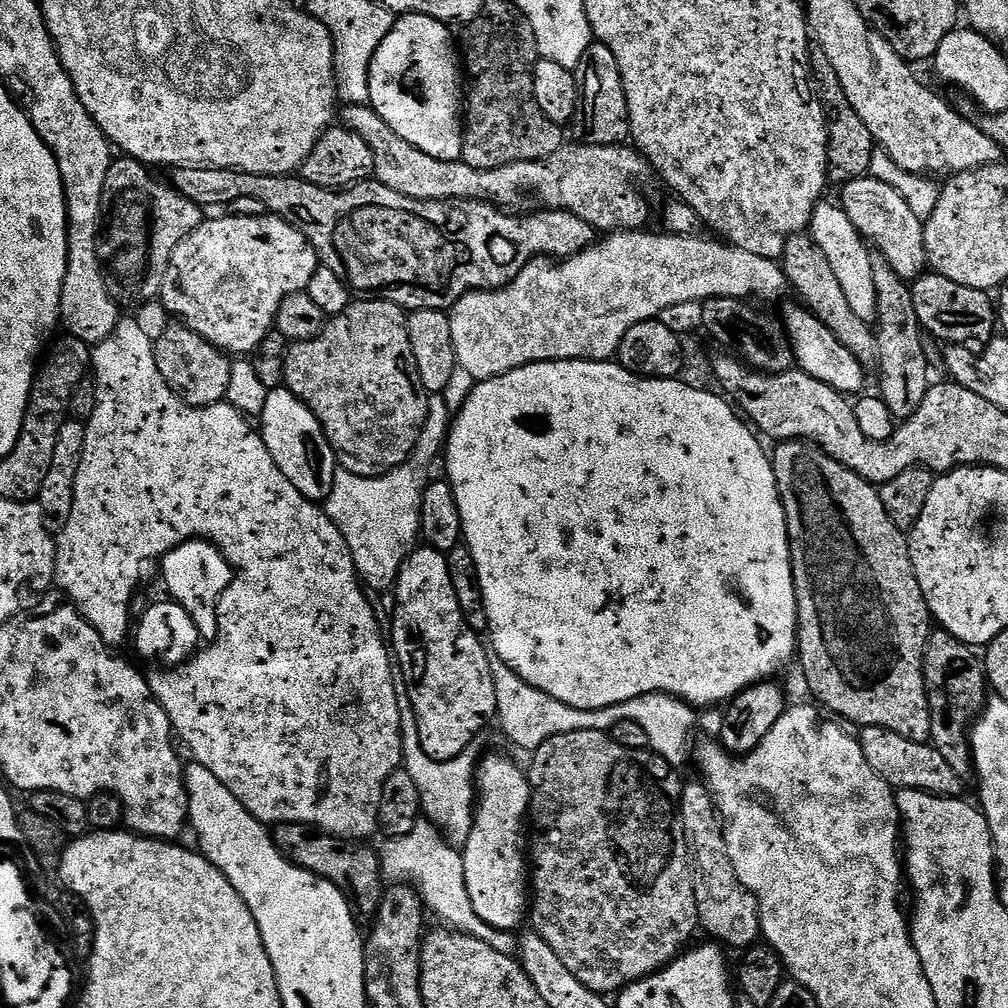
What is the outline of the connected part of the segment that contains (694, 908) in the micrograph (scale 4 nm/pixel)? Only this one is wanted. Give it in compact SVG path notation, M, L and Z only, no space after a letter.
M574 730L570 734L558 734L531 753L532 765L527 765L526 775L532 788L530 805L530 928L539 934L558 954L562 966L582 982L592 992L601 994L619 993L645 976L659 972L666 964L672 963L678 953L689 943L695 932L698 932L698 902L694 894L692 869L688 845L684 842L684 829L680 826L678 805L682 795L682 780L676 777L677 769L651 751L627 749L620 746L608 732L594 730Z

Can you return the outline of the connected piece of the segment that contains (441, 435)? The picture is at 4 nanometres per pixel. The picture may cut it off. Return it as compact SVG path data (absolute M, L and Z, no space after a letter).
M429 395L426 400L424 424L420 427L420 437L416 440L416 451L409 456L407 464L400 465L385 476L359 476L343 470L337 471L334 486L326 501L326 511L328 517L334 522L334 526L338 526L338 530L350 550L356 574L360 577L363 587L373 593L375 593L374 591L384 592L387 588L389 591L395 585L402 562L409 552L417 547L420 536L420 499L425 486L430 482L430 475L428 476L428 472L424 468L430 467L435 460L437 463L438 453L445 443L449 427L450 410L446 406L443 395Z

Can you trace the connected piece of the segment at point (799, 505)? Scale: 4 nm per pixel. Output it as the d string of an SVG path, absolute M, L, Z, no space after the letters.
M786 440L777 443L773 448L776 449L771 449L770 459L788 527L788 545L796 595L798 660L800 656L800 668L804 671L804 680L808 683L813 698L817 700L813 701L825 709L828 707L833 712L829 712L833 717L841 721L849 720L849 722L844 721L849 725L856 724L855 726L860 728L885 728L894 734L902 734L902 738L910 738L910 742L929 743L932 731L930 730L930 702L924 685L924 649L930 635L930 629L928 629L930 615L927 602L923 598L922 588L918 586L918 578L914 574L914 566L911 565L905 529L895 524L890 514L886 514L886 506L882 506L880 489L877 485L866 482L861 476L854 474L854 470L842 466L842 462L830 458L816 445L809 444L806 440Z

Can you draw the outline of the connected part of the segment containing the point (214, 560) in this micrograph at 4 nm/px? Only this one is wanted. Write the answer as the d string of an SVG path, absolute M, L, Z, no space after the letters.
M188 540L165 555L162 564L162 578L168 590L167 595L179 603L192 618L203 641L216 639L220 627L217 624L217 606L221 595L232 584L234 569L215 544L207 540Z

